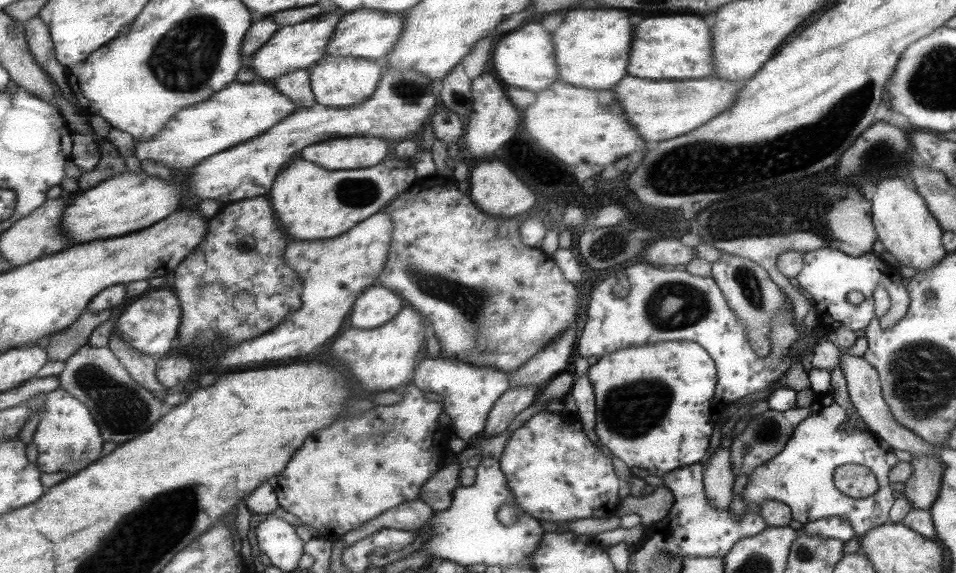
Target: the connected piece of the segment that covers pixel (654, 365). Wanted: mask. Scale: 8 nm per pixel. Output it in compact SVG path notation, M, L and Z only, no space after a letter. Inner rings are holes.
M664 341L663 343L651 344L649 346L631 347L610 354L603 355L596 362L588 366L587 378L590 380L591 388L594 389L594 407L596 415L595 432L598 440L625 463L632 477L644 480L646 476L663 476L668 472L675 471L690 464L698 463L707 452L709 436L713 434L713 424L718 421L719 414L724 409L714 398L714 388L717 386L717 369L714 360L701 346L689 341Z

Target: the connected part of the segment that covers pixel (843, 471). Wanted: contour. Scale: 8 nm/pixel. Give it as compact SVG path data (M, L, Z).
M844 464L835 469L834 484L845 497L855 499L871 496L878 491L878 482L873 472L858 464Z

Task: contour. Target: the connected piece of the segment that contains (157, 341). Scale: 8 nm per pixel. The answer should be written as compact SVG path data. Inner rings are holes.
M169 288L149 290L132 303L126 304L126 309L119 317L114 330L119 330L123 340L145 354L160 358L173 352L173 344L178 338L178 328L181 326L182 309L176 292Z

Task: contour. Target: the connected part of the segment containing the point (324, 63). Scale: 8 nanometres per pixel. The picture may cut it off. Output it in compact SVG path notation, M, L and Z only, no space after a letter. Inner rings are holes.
M324 55L307 71L314 101L323 106L343 108L367 100L373 94L375 87L378 86L385 68L379 61L357 58L351 55Z

